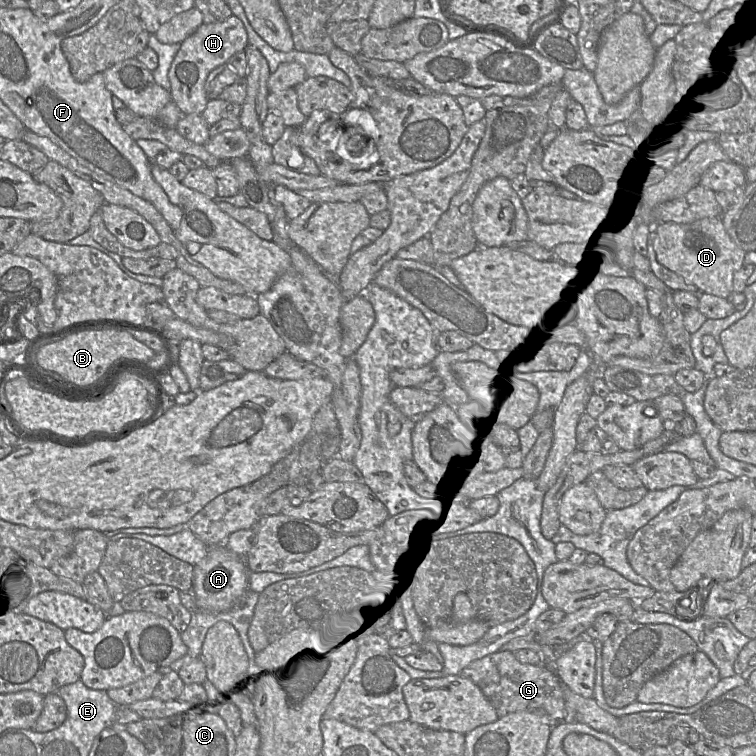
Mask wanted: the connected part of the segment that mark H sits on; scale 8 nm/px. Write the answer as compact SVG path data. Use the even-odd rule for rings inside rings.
M234 15L222 22L203 23L181 44L168 72L172 101L183 115L202 114L209 101L205 82L209 73L248 46L247 32L242 21Z

